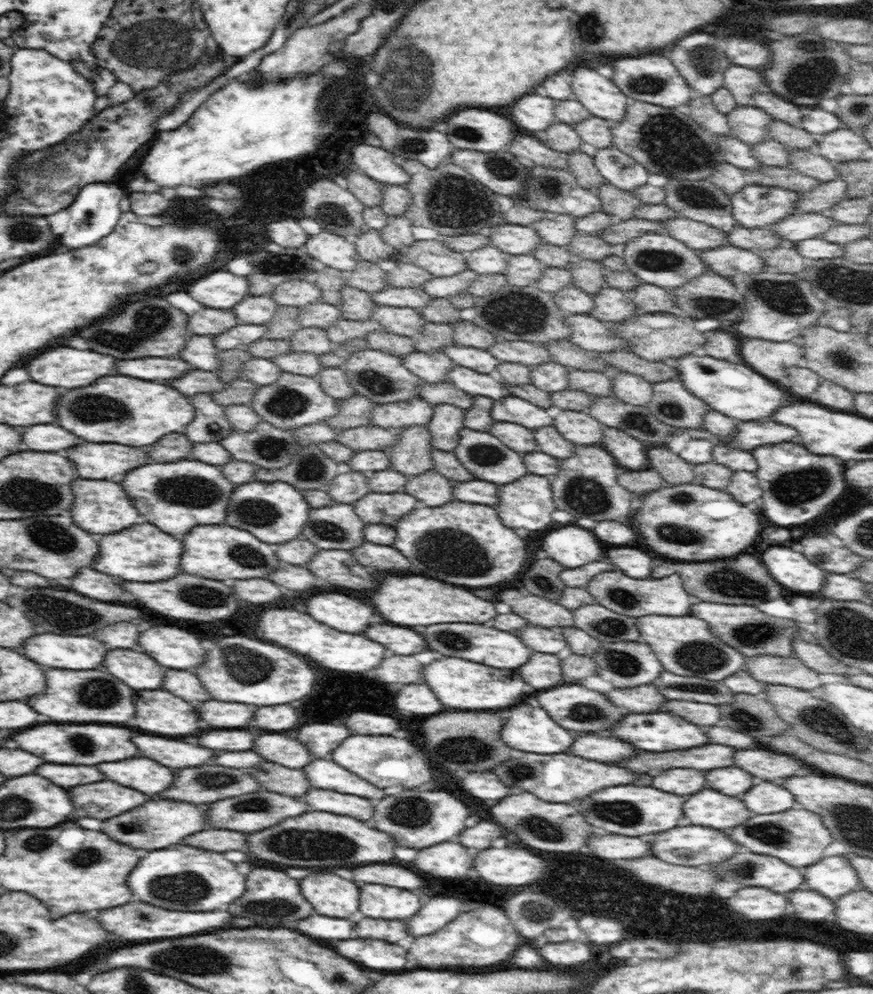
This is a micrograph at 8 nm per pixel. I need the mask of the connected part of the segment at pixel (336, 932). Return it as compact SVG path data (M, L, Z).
M314 914L312 918L304 918L304 922L296 924L296 930L308 934L310 938L322 938L322 940L358 938L358 934L354 932L354 924L350 920L338 920L320 914Z

